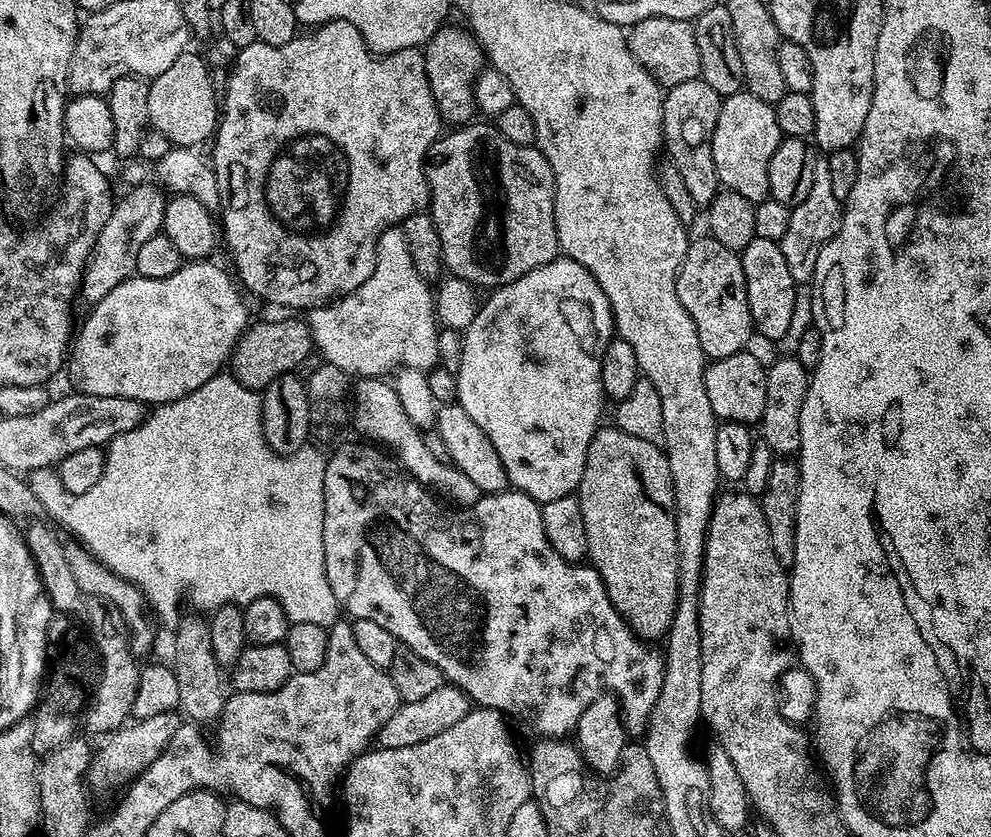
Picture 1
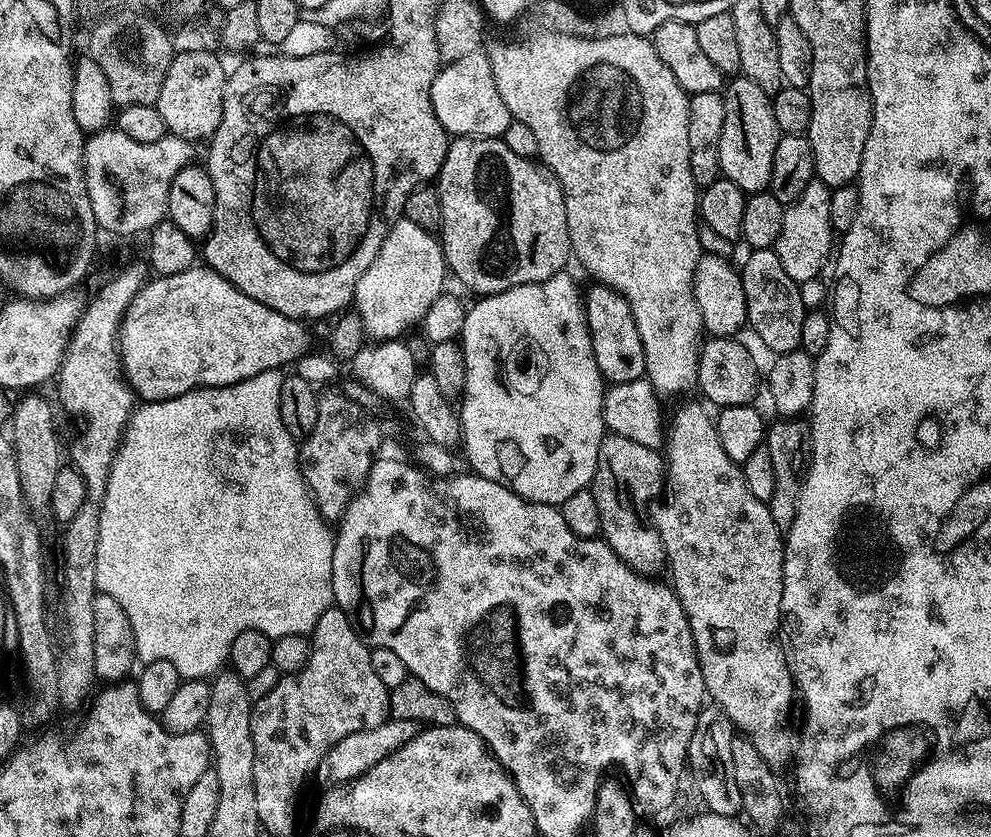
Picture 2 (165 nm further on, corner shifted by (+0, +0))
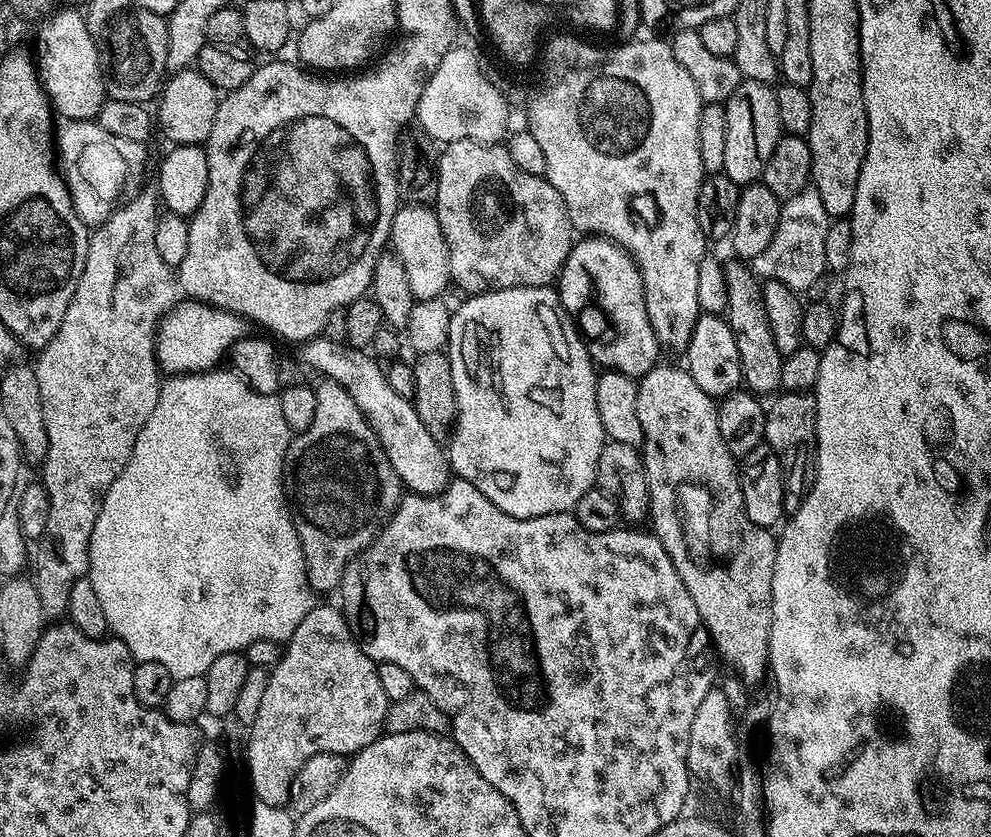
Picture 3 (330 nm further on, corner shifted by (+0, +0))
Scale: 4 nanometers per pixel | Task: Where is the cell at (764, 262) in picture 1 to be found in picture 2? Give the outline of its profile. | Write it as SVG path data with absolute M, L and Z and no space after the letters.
M775 247L771 248L753 248L747 253L744 265L739 265L738 271L742 290L746 294L746 314L748 315L746 324L752 332L772 351L772 354L781 354L799 349L802 342L802 318L806 309L803 306L800 285L790 274L786 274L786 269L782 267L782 262L778 258Z

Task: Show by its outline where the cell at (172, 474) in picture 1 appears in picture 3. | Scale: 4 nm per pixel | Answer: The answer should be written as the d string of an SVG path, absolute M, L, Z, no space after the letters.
M220 371L172 374L161 383L158 406L154 406L154 414L146 418L146 426L142 426L138 442L134 442L134 454L122 474L118 474L114 486L110 486L102 502L102 510L98 510L94 534L90 534L90 562L86 578L102 602L111 635L126 642L133 661L162 662L162 666L170 670L173 680L204 677L218 654L247 650L254 642L258 642L258 638L286 642L294 630L298 630L298 622L302 622L302 618L306 618L314 606L307 560L296 529L294 512L286 495L288 448L292 445L294 433L282 414L282 402L279 395L267 396L255 392L247 380L235 371Z

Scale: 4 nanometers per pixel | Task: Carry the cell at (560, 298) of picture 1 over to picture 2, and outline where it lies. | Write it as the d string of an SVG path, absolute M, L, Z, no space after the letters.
M568 274L552 276L537 284L514 286L505 292L496 292L492 296L484 296L476 305L469 307L464 313L464 331L462 347L466 362L466 382L462 399L458 404L460 427L462 429L462 449L468 455L468 464L473 473L490 482L498 482L506 486L514 494L518 494L531 504L550 504L559 506L570 498L570 494L585 491L594 478L594 470L598 466L598 446L604 440L604 393L606 381L598 370L598 362L594 362L594 350L588 333L588 320L584 316L582 292L576 289L574 281Z

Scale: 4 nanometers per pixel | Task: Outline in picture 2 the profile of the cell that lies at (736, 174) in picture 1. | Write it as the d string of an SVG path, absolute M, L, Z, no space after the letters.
M743 78L733 79L723 89L722 95L726 110L720 143L720 171L723 179L734 182L734 186L746 194L765 191L770 182L774 150L782 135L778 122L774 122L772 97L767 96L759 86L754 86L754 82Z

